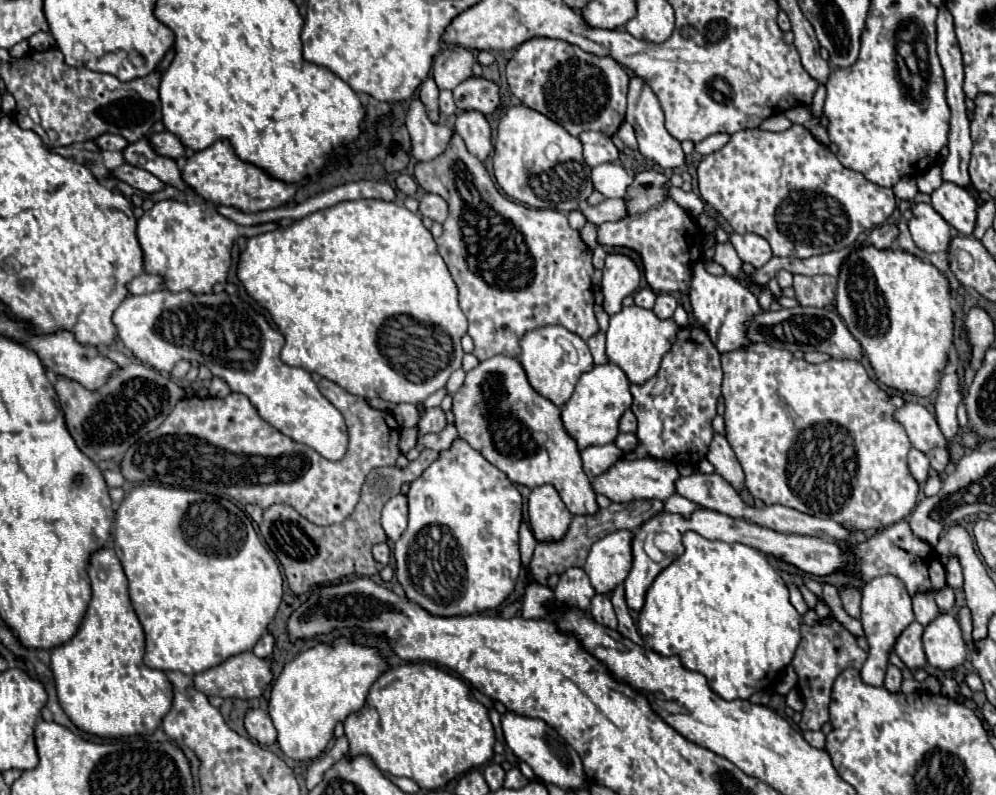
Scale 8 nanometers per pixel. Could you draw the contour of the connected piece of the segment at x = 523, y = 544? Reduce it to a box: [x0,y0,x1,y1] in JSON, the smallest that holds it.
[520,520,536,568]

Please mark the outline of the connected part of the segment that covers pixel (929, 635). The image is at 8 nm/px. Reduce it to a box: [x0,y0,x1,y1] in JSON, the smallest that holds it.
[924,614,968,670]

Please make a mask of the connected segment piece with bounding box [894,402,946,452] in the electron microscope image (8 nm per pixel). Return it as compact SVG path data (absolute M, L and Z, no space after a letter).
M908 402L894 412L894 420L904 426L912 446L920 452L928 452L934 446L946 446L936 418L924 406Z

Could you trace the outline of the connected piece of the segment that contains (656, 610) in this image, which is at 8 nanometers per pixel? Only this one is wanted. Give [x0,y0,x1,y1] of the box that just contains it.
[638,532,800,700]

